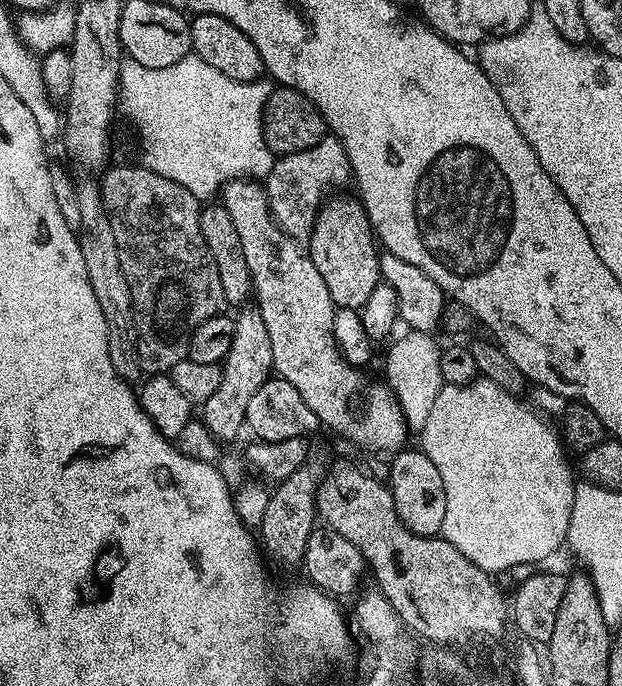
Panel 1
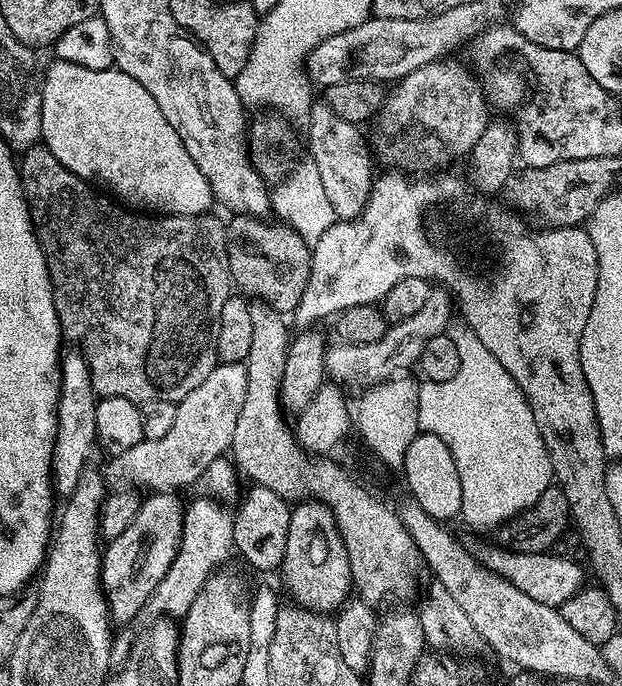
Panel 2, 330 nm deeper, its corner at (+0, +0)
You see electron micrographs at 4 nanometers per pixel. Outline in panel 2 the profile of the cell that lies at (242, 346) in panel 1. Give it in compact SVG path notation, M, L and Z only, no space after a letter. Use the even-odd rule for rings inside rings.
M175 491L156 492L147 495L137 510L137 516L130 526L118 535L116 540L107 541L102 552L102 567L100 570L100 582L104 589L104 599L110 605L110 616L117 625L128 624L140 611L149 607L149 600L155 594L158 584L165 578L170 570L175 555L178 554L180 535L183 532L183 516L185 505Z

